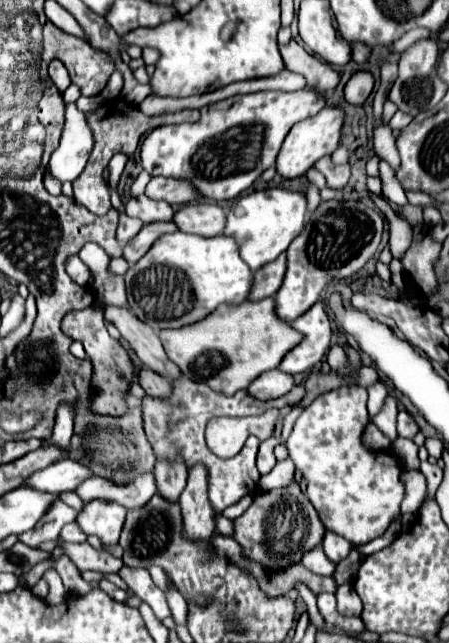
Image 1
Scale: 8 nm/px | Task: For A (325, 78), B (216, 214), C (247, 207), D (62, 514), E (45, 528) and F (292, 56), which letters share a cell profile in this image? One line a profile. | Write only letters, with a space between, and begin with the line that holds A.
A F
B
C
D E

